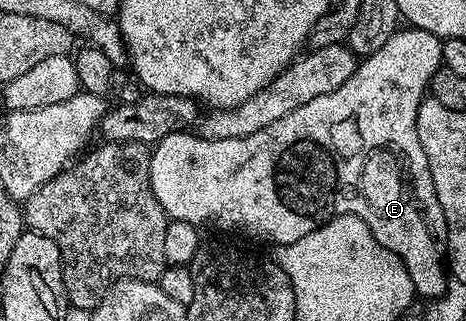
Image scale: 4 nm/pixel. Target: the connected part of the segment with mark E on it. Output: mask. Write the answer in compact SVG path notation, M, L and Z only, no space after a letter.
M411 25L397 29L374 53L363 56L356 64L356 71L334 93L322 93L322 97L314 97L314 101L306 101L306 105L298 105L294 113L286 113L286 117L278 117L274 125L266 125L266 129L258 129L258 133L250 133L250 137L241 139L201 139L199 134L185 129L175 131L159 139L150 151L150 185L154 197L162 205L164 214L169 220L181 219L187 223L203 225L213 223L216 227L225 227L228 231L241 231L244 235L253 235L264 243L283 245L293 243L310 233L314 233L323 223L335 215L353 215L362 221L374 233L374 241L390 253L394 253L406 265L406 273L410 273L410 281L414 281L417 296L424 301L431 301L447 289L450 282L449 272L446 270L446 256L448 254L448 230L446 217L442 213L442 205L438 205L438 193L434 193L434 177L430 177L430 161L426 161L426 152L418 141L418 109L420 102L430 91L430 84L434 73L442 66L442 40L440 36L423 31Z

